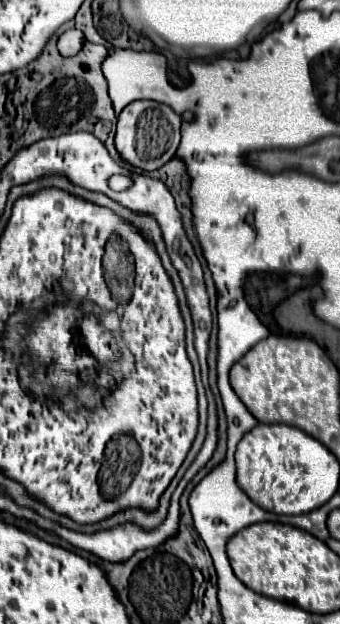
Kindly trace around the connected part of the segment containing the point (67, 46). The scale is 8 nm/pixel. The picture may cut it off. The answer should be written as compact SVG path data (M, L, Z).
M68 29L58 37L58 53L62 53L62 57L72 57L82 49L84 43L84 33L80 29Z

